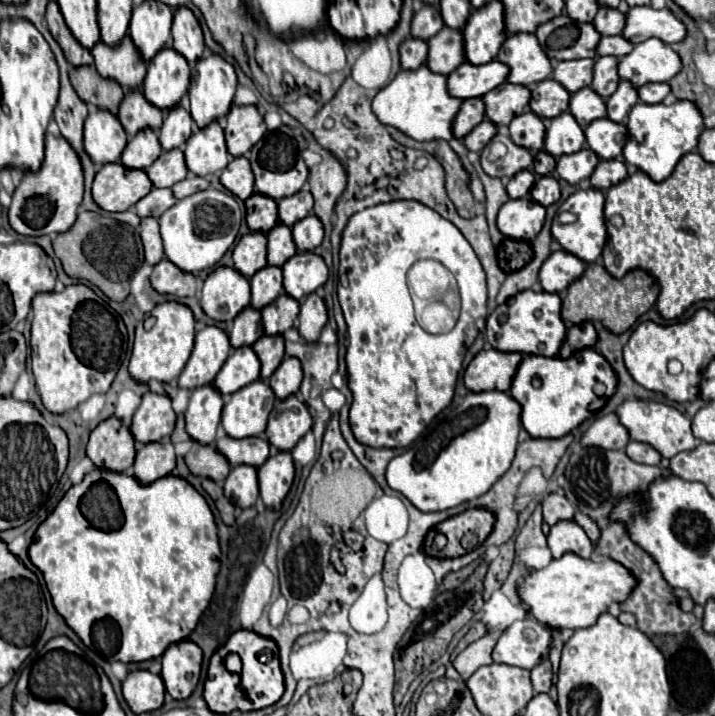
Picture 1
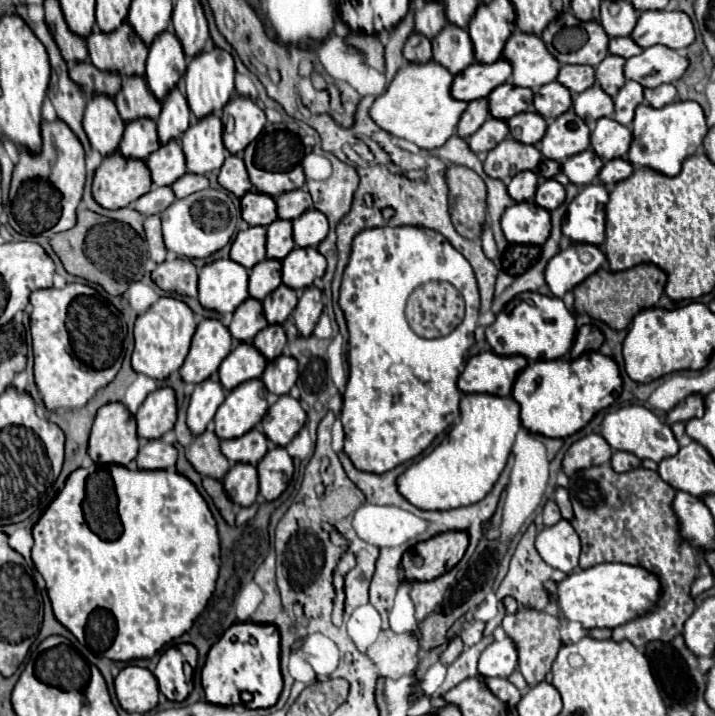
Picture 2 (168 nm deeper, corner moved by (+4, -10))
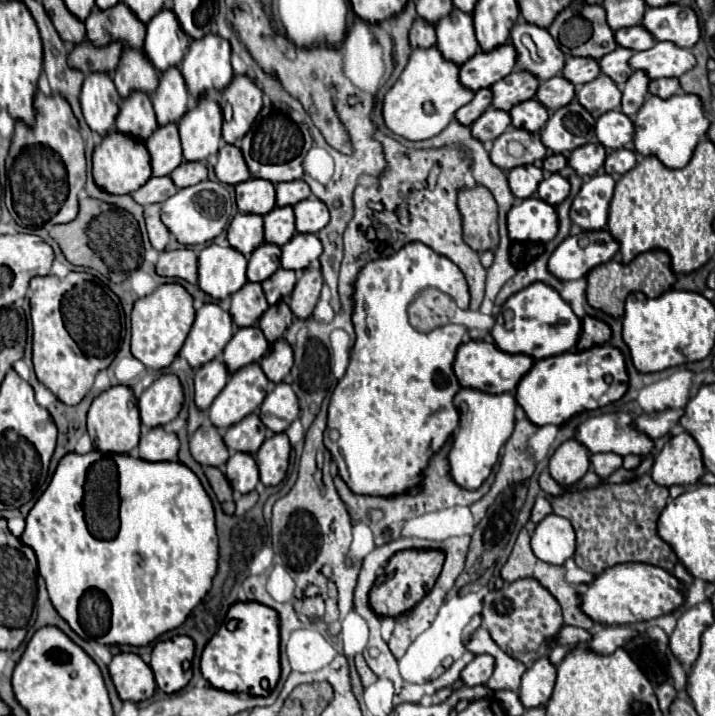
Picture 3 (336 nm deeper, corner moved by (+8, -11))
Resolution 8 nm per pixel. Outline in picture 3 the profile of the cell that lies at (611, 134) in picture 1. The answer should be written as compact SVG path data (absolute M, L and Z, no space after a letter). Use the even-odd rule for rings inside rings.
M613 109L597 119L595 133L599 143L603 143L607 149L621 149L621 147L631 147L635 127L625 113Z

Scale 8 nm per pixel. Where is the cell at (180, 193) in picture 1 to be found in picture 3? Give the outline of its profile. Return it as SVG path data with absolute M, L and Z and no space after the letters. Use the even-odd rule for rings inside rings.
M183 161L173 173L171 173L173 183L183 189L189 185L195 185L199 181L207 179L207 167L203 161Z

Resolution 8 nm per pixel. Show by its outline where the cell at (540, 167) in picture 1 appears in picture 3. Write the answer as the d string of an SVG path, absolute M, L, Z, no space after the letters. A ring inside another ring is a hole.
M553 153L553 155L547 155L547 157L543 159L543 171L547 171L547 173L557 173L557 171L561 171L565 165L567 165L567 157L565 157L565 155Z

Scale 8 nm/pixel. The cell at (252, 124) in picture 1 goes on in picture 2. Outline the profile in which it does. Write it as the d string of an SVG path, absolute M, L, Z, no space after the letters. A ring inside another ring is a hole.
M233 96L231 102L223 108L223 122L225 122L225 126L227 126L229 118L233 118L233 130L223 132L223 144L229 150L229 154L241 154L261 134L261 130L265 126L265 114L263 114L263 110L251 98Z

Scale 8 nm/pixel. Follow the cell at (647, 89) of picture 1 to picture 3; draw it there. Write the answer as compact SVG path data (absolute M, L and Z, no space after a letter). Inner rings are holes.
M665 77L665 79L653 79L649 85L649 93L667 99L671 95L675 95L679 89L679 79L677 77Z

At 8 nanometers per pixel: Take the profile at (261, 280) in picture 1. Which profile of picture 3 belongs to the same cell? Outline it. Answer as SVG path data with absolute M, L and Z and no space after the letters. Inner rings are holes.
M273 243L259 245L249 257L247 279L249 281L263 281L263 279L267 279L267 275L273 275L277 271L279 259L281 259L281 247L273 245Z

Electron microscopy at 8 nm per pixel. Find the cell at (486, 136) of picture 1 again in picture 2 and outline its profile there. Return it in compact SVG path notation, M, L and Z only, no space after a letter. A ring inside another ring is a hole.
M489 118L473 136L467 138L467 144L469 148L475 152L475 154L481 154L481 152L489 152L491 148L495 148L499 142L505 140L507 136L507 124L505 122L499 122L497 118Z

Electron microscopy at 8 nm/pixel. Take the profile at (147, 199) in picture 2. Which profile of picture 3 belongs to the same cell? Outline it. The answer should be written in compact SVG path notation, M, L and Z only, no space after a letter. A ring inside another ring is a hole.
M163 175L163 177L151 177L143 187L133 191L131 197L139 205L145 207L145 205L151 205L151 203L163 203L165 199L169 199L175 193L177 193L175 183L171 181L169 175Z

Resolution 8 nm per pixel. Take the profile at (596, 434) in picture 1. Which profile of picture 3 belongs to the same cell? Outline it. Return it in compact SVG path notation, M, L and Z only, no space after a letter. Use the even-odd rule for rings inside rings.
M575 439L565 441L549 459L549 473L561 487L573 487L589 469L589 453L575 443Z

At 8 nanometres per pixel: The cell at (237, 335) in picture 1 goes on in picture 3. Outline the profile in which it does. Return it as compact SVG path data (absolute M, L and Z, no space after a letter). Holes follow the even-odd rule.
M247 281L239 291L233 293L229 313L233 315L235 325L249 327L251 323L259 321L259 315L263 315L263 311L267 311L267 307L269 307L269 303L265 299L261 283Z

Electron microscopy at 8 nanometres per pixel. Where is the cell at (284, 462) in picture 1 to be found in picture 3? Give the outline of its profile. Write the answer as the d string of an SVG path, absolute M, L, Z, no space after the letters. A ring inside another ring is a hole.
M275 433L273 437L265 439L265 443L255 455L263 485L269 487L269 485L281 483L281 479L287 473L289 453L291 453L291 445L287 439L287 433Z

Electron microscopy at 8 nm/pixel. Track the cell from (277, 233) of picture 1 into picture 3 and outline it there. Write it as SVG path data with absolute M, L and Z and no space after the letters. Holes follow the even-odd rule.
M273 207L265 215L265 241L283 245L295 235L295 217L293 217L293 207Z

